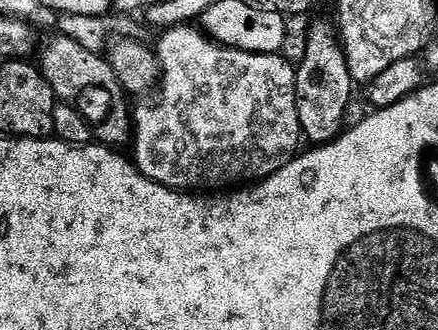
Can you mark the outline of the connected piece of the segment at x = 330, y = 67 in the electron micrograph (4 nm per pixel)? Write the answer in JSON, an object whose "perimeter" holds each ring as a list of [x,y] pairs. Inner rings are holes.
{"perimeter":[[[313,25],[303,48],[303,57],[297,60],[295,70],[295,109],[302,139],[306,143],[308,140],[308,145],[327,144],[344,131],[347,107],[353,102],[351,88],[351,71],[339,43],[336,25]]]}

